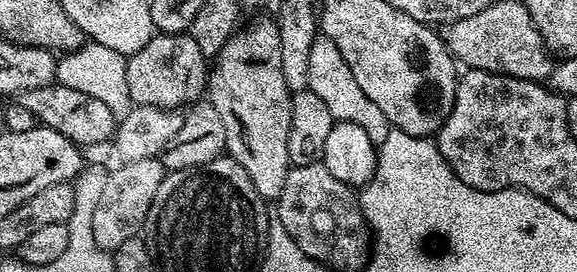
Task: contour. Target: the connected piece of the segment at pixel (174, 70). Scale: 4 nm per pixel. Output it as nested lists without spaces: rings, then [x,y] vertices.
[[[189,32],[155,33],[150,42],[140,48],[140,52],[129,55],[127,84],[134,106],[181,111],[203,97],[208,86],[208,60]]]

